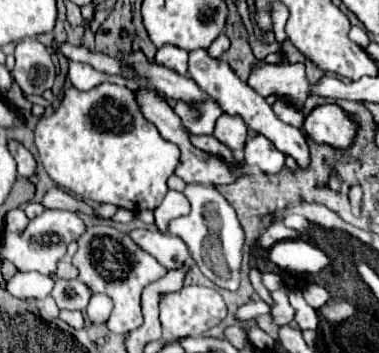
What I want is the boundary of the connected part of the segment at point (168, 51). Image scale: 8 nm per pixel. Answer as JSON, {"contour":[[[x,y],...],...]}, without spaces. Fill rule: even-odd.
{"contour":[[[161,46],[157,50],[155,62],[177,72],[177,74],[187,74],[187,52],[177,48],[177,46]]]}

